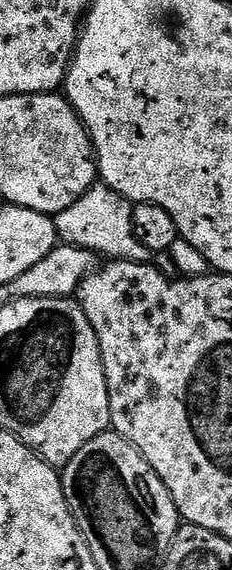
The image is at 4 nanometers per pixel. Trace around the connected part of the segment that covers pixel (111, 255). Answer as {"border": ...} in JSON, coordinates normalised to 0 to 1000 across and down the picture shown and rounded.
{"border":[[[414,321],[315,356],[315,363],[280,363],[280,370],[233,375],[237,414],[267,428],[379,437],[397,447],[448,444],[448,453],[500,458],[647,460],[659,446],[608,433],[591,412],[573,412],[569,365],[569,354],[517,339],[466,325]]]}

